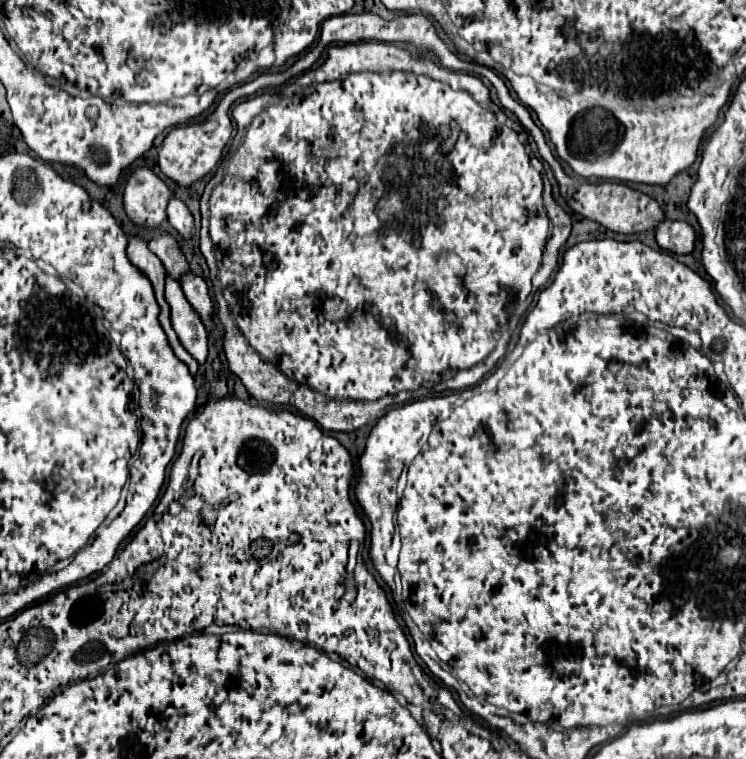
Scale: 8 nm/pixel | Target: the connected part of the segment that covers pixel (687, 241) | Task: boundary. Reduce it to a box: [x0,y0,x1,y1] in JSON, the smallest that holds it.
[655,219,695,255]

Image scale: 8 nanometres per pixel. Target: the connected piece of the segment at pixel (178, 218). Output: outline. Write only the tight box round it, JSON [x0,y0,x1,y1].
[167,197,193,239]

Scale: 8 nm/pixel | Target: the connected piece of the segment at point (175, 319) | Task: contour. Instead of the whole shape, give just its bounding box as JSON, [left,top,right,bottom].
[165,277,207,365]

